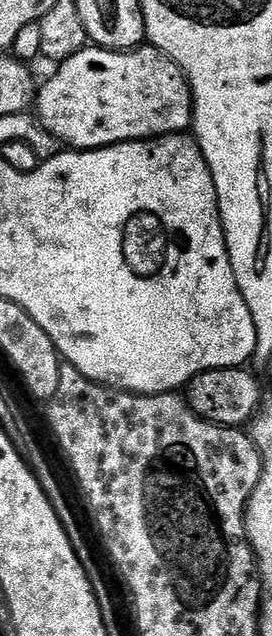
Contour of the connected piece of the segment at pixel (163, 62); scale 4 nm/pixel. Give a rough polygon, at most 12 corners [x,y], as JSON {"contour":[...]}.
{"contour":[[86,47],[36,94],[74,150],[192,126],[160,49]]}

